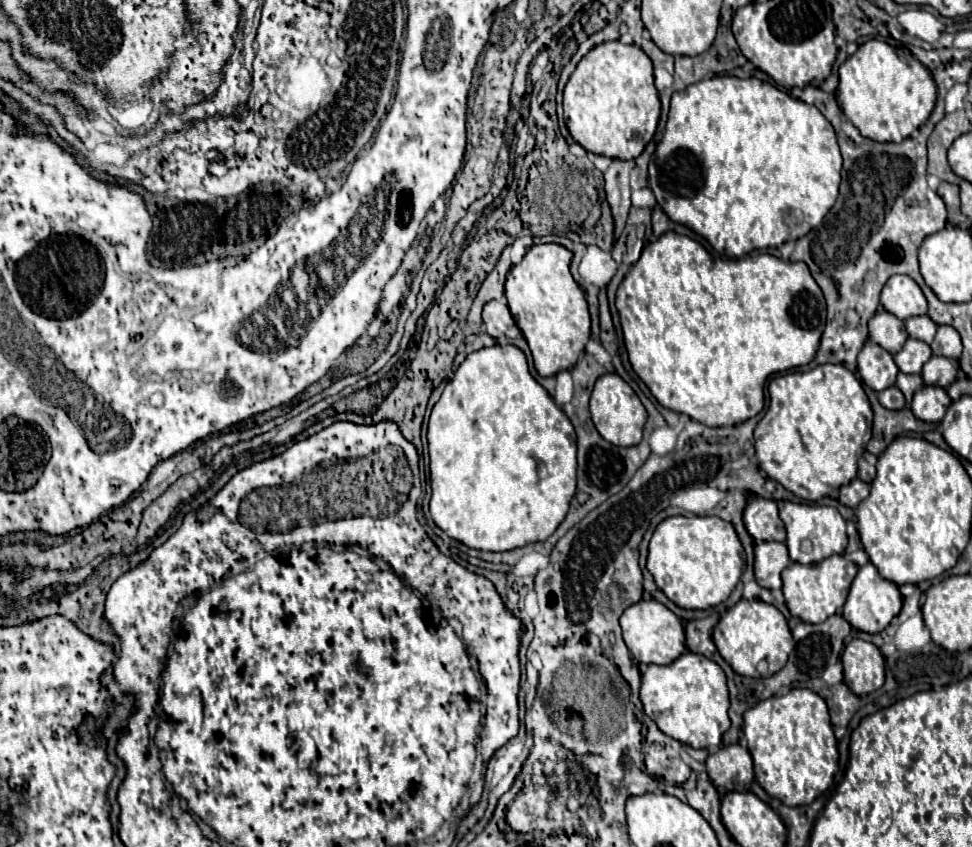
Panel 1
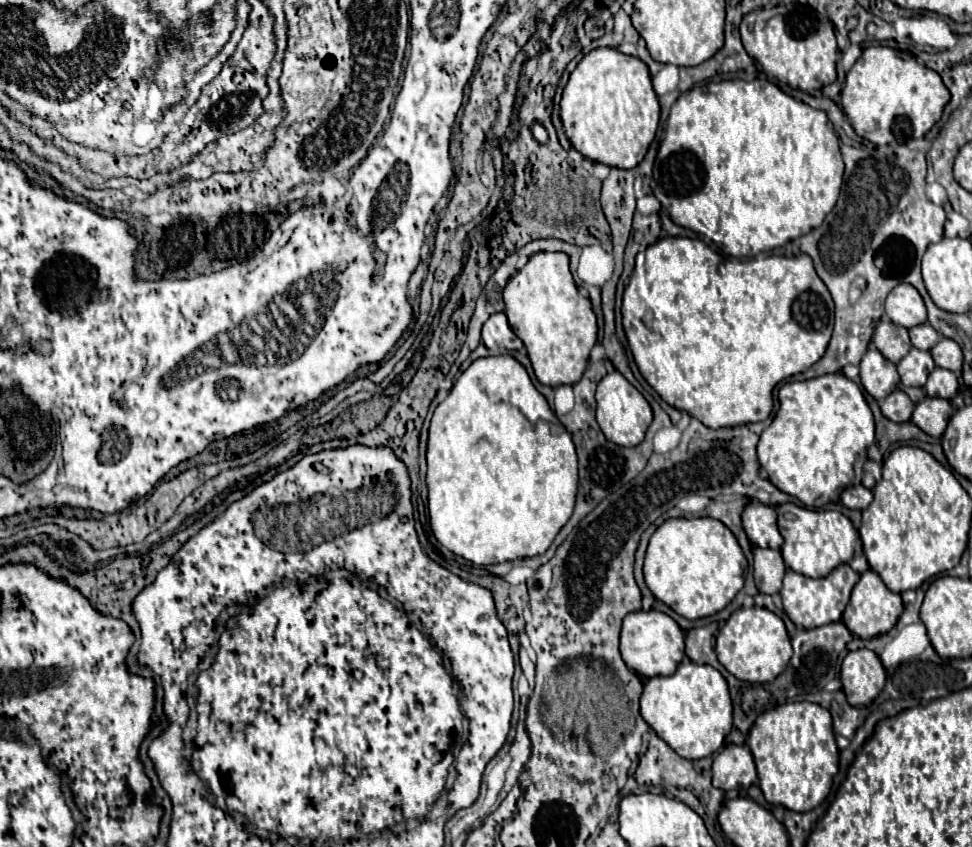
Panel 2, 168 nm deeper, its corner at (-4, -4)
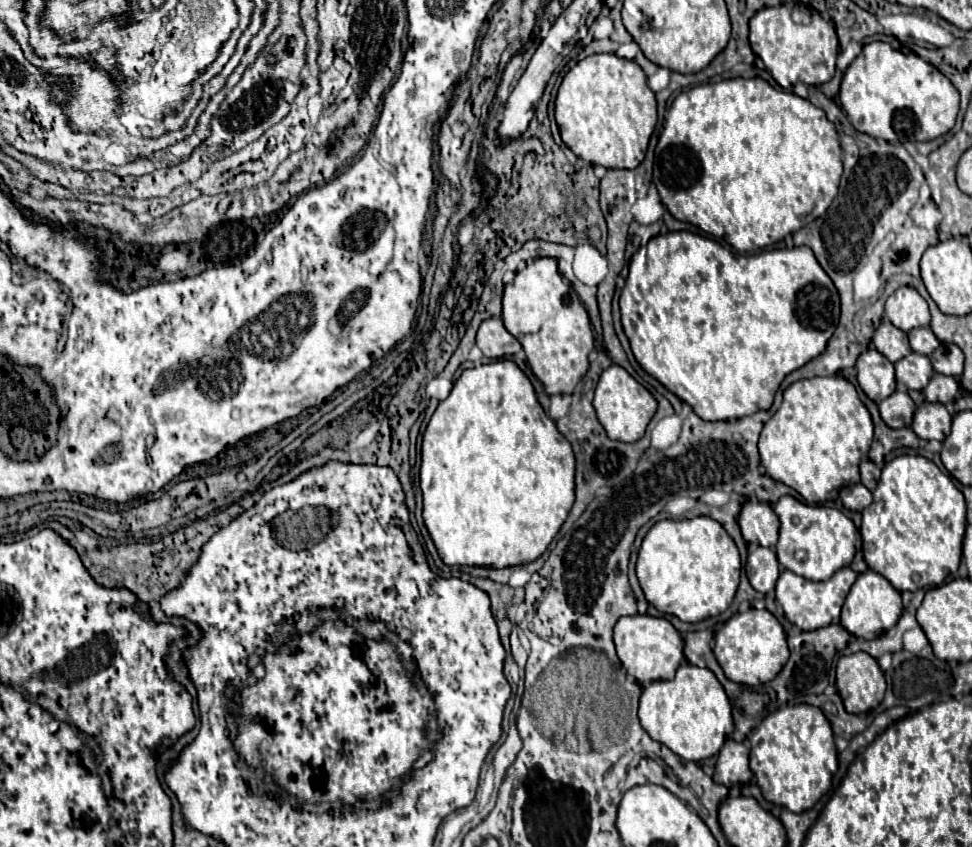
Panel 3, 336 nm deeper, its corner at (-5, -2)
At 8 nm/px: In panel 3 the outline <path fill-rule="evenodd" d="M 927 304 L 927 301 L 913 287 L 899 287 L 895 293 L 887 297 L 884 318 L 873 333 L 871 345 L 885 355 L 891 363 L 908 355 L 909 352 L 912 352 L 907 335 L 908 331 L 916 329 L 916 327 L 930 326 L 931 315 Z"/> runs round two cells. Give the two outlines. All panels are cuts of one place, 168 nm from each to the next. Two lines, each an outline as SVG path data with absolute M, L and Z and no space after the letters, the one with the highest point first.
M902 286L889 295L884 316L904 333L916 327L930 326L931 315L927 301L913 287Z
M886 316L874 332L871 345L885 355L891 363L899 361L912 352L907 333L895 327Z

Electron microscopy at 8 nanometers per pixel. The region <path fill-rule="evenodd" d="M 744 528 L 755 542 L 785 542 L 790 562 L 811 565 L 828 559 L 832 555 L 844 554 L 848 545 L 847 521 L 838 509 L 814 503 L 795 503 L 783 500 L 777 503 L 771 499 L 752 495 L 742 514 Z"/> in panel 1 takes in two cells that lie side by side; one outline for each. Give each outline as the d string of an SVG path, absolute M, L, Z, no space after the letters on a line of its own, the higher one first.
M752 495L742 514L744 528L755 542L786 542L787 531L779 516L778 503L771 499Z
M783 500L778 503L779 516L787 531L785 542L790 562L811 565L832 555L844 554L848 545L847 521L838 509L814 503L795 503Z

